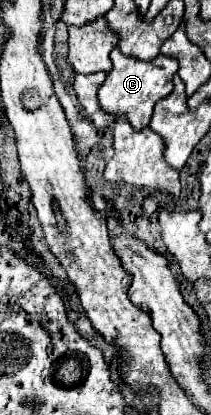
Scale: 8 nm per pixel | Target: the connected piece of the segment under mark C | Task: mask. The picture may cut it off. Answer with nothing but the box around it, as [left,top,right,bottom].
[98,48,178,130]

